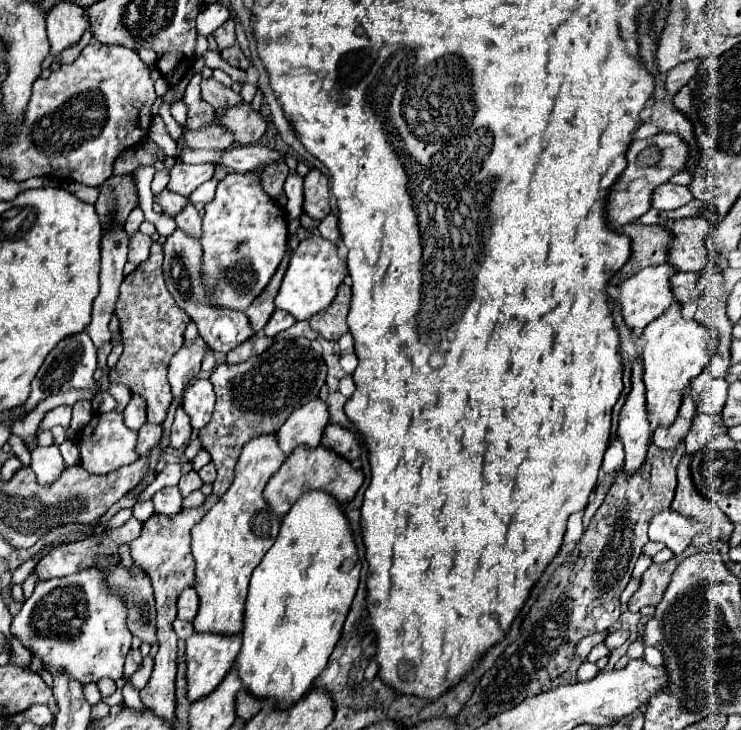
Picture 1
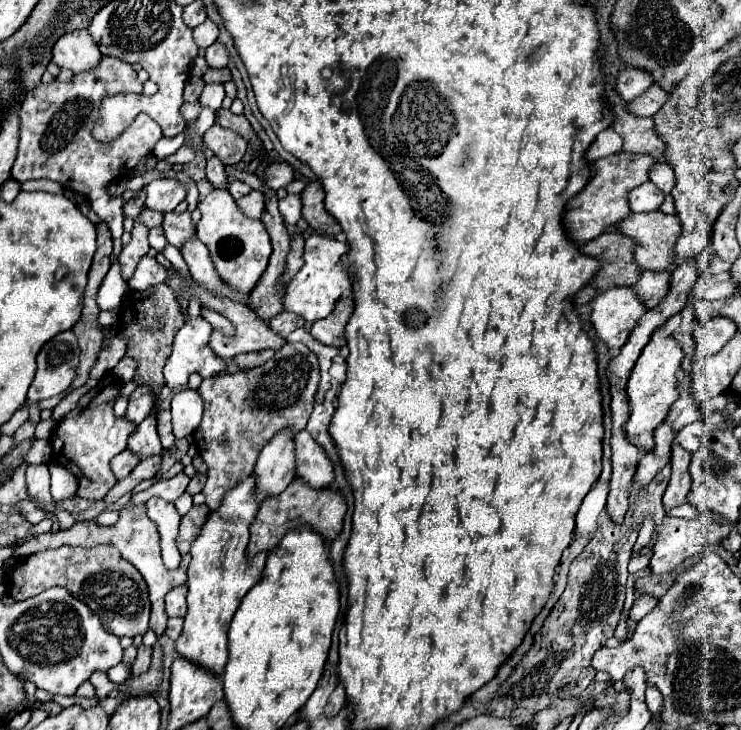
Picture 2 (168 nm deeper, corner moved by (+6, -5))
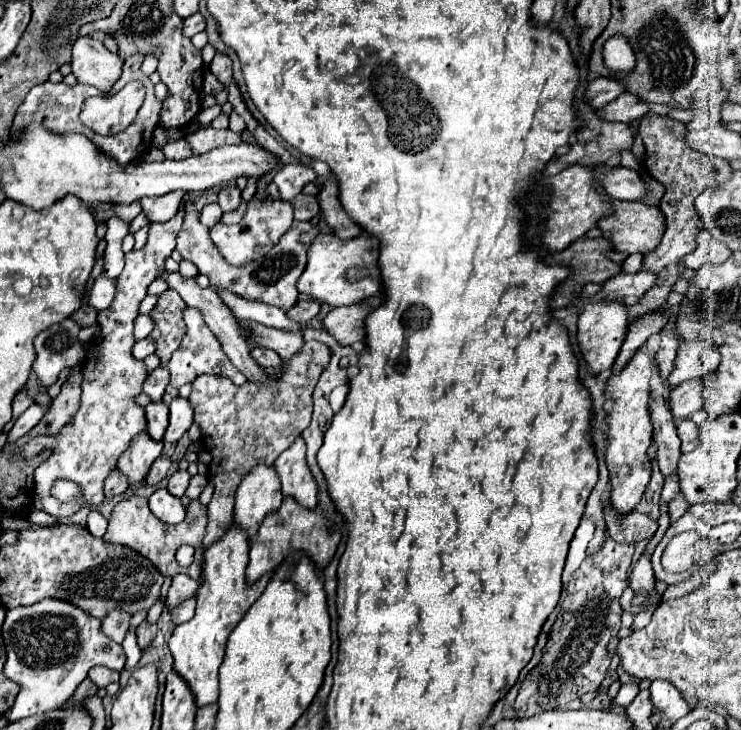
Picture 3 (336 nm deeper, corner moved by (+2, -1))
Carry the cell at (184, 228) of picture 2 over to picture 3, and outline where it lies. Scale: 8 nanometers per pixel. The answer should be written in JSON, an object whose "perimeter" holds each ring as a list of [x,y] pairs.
{"perimeter":[[[193,203],[185,205],[185,221],[183,229],[177,235],[177,251],[183,255],[183,259],[193,261],[203,275],[207,275],[217,291],[231,291],[233,295],[239,295],[243,299],[253,299],[253,301],[263,301],[267,305],[275,305],[283,311],[293,307],[297,303],[299,291],[297,291],[297,281],[301,273],[305,271],[307,265],[307,249],[313,243],[313,239],[321,233],[319,227],[315,227],[309,221],[293,221],[291,229],[281,237],[281,243],[277,243],[269,253],[267,259],[257,259],[251,261],[249,265],[229,265],[219,249],[213,245],[209,237],[209,227],[203,227],[199,223],[199,213],[195,211]]]}

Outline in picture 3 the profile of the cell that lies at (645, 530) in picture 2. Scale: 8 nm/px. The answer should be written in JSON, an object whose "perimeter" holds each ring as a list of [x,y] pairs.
{"perimeter":[[[665,477],[665,487],[663,487],[663,495],[661,501],[671,501],[675,495],[679,493],[679,477]]]}

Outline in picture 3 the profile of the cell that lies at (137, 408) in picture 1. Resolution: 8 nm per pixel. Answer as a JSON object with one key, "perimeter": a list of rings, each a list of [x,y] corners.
{"perimeter":[[[157,367],[153,369],[145,383],[143,383],[143,391],[153,399],[153,401],[161,401],[163,393],[165,393],[165,387],[169,385],[169,369],[167,367]]]}

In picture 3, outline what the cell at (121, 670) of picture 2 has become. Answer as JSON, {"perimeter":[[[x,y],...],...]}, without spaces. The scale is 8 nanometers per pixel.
{"perimeter":[[[129,631],[127,637],[125,637],[125,641],[123,641],[121,645],[123,645],[125,653],[127,653],[127,665],[125,665],[125,669],[133,669],[133,667],[139,663],[139,659],[141,659],[141,649],[139,649],[139,645],[137,645],[135,633]]]}

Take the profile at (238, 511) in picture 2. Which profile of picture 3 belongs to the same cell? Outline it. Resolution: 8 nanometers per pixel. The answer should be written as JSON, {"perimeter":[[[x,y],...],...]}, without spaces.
{"perimeter":[[[233,523],[223,535],[223,539],[205,549],[205,565],[203,565],[205,581],[197,593],[195,617],[189,619],[187,623],[177,625],[169,639],[169,651],[173,655],[173,671],[189,685],[197,707],[205,707],[217,701],[219,697],[217,671],[225,657],[227,637],[245,617],[249,607],[261,597],[265,585],[269,583],[267,577],[261,577],[255,585],[247,585],[245,581],[247,557],[249,557],[247,533],[243,533],[243,529],[239,529]]]}

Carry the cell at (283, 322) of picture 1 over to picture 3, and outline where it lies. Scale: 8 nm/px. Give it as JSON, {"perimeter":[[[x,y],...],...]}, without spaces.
{"perimeter":[[[297,301],[289,311],[289,319],[301,321],[301,323],[309,323],[317,313],[319,313],[319,303],[317,301]]]}

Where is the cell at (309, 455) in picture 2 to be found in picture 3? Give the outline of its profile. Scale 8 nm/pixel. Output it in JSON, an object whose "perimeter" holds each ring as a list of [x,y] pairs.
{"perimeter":[[[301,437],[277,457],[273,467],[281,479],[283,497],[293,497],[301,507],[315,509],[317,483],[305,463],[305,441]]]}

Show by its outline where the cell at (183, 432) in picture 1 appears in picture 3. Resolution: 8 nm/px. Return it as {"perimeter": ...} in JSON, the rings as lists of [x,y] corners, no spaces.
{"perimeter":[[[163,401],[149,403],[145,407],[145,419],[147,419],[147,435],[153,441],[161,441],[167,425],[169,425],[169,407]]]}

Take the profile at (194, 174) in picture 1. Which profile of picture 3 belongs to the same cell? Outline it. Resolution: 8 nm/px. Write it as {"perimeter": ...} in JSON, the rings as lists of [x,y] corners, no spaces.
{"perimeter":[[[173,191],[163,197],[145,197],[139,203],[143,207],[145,217],[149,217],[149,223],[165,223],[179,211],[179,203],[183,195],[185,193],[181,191]]]}

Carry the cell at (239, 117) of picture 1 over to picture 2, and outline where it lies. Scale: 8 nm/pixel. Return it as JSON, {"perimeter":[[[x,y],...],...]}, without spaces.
{"perimeter":[[[217,123],[211,129],[207,129],[203,137],[205,137],[207,147],[225,165],[237,165],[243,159],[245,151],[247,151],[247,141],[239,133],[233,133],[231,129],[225,129]]]}

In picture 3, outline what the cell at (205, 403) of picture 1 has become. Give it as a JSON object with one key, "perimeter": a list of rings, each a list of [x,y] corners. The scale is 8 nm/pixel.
{"perimeter":[[[177,397],[173,399],[173,403],[169,405],[169,427],[165,431],[163,443],[175,443],[183,437],[185,431],[189,431],[191,423],[193,423],[193,407],[189,405],[187,399]]]}

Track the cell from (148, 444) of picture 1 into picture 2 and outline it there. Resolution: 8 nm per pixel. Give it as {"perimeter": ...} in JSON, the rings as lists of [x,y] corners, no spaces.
{"perimeter":[[[125,449],[121,455],[113,457],[111,469],[113,469],[117,479],[123,479],[123,477],[127,477],[135,469],[137,463],[139,463],[139,457],[135,453],[129,453],[129,449]]]}

